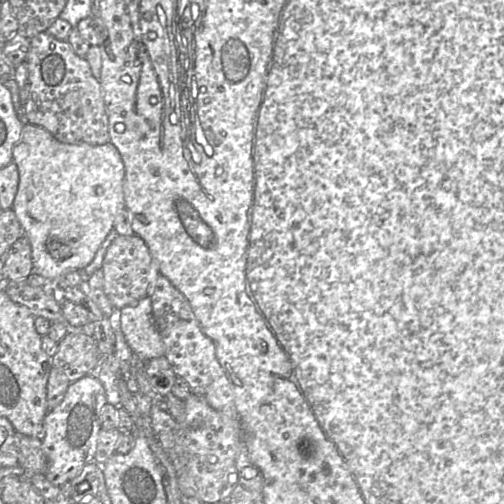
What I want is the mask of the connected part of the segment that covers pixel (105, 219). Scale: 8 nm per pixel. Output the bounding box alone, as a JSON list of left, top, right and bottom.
[12,123,125,286]

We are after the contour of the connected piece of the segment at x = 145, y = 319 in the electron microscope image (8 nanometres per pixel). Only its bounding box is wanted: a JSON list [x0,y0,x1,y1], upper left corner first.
[115,297,165,360]

